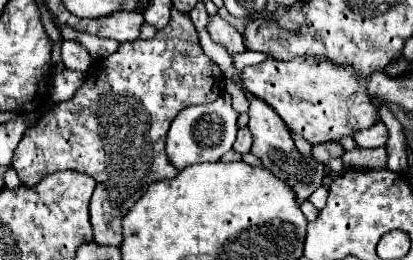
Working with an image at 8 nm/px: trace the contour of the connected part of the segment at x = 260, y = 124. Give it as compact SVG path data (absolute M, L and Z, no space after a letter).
M239 79L237 85L245 91L245 97L249 101L249 129L253 133L253 147L251 147L251 153L255 157L261 159L261 163L265 165L265 169L269 169L275 177L279 177L283 183L287 183L297 195L297 203L303 203L317 187L323 185L323 177L325 177L325 171L323 171L323 163L317 163L315 159L307 161L299 155L293 139L291 139L291 133L287 129L287 125L283 123L281 117L277 117L277 113L265 103L261 101L259 97L255 97L253 93L249 93L243 85L243 81Z

